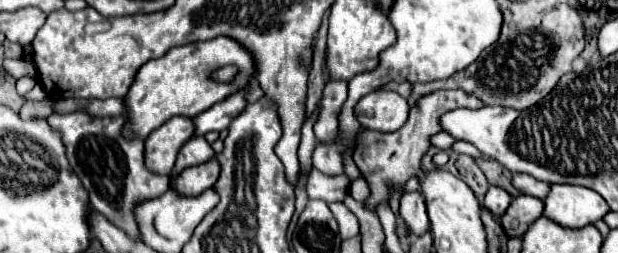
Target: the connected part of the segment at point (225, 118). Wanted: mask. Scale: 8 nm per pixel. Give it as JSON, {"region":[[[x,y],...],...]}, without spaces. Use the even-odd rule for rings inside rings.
{"region":[[[232,94],[220,102],[216,102],[212,108],[208,108],[206,112],[198,114],[192,122],[194,122],[194,136],[204,136],[210,130],[224,130],[228,128],[228,124],[232,122],[232,118],[236,114],[240,114],[244,110],[244,100],[240,100],[240,96]]]}

